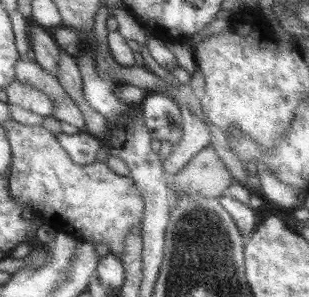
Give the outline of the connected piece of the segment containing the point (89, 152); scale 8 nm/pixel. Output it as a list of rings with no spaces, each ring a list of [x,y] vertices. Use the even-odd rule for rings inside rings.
[[[61,132],[56,135],[56,139],[69,157],[79,165],[89,165],[97,161],[99,149],[104,148],[102,141],[89,132],[78,132],[72,135]]]

